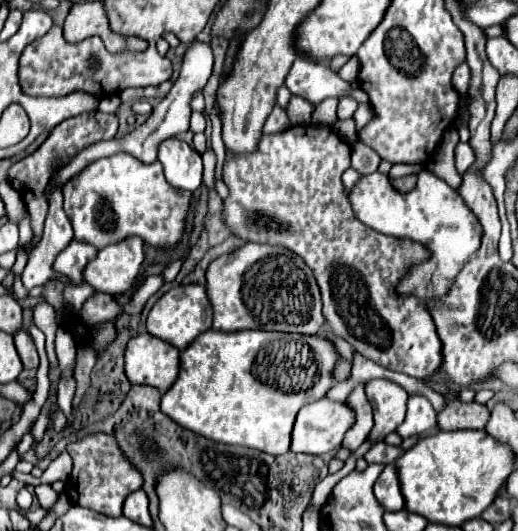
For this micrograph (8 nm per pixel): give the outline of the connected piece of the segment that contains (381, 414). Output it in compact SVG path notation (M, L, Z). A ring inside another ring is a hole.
M369 380L365 392L373 406L375 416L375 426L367 440L371 444L377 444L383 442L385 436L397 430L397 426L403 422L409 394L405 392L405 388L391 380Z

